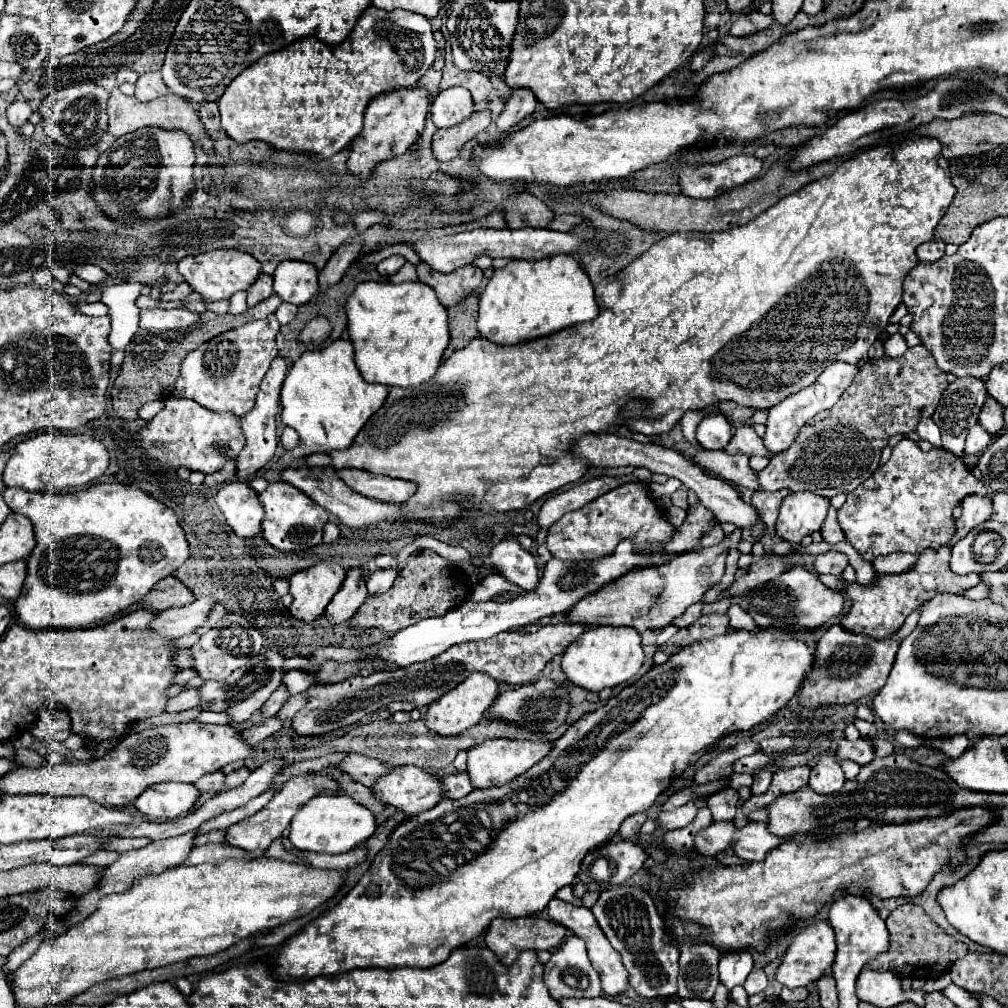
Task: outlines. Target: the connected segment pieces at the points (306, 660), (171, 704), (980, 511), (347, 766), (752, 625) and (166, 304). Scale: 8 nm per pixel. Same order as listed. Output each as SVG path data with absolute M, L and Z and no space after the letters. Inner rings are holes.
M295 656L295 657L286 659L283 665L283 670L285 672L289 672L291 670L296 669L299 666L306 667L310 671L314 670L314 668L312 667L312 661L308 656L304 656L304 657Z
M197 689L181 691L177 697L167 701L167 711L165 713L179 713L179 711L185 711L185 709L193 709L197 703L199 703Z
M977 495L965 497L963 499L963 513L957 519L957 531L955 531L955 535L951 537L951 541L947 545L953 547L955 541L965 537L975 525L987 521L991 517L991 507L993 507L993 503L991 503L989 495L987 497L977 497Z
M351 753L351 755L345 755L339 763L337 763L337 769L351 775L355 781L363 783L365 787L373 785L381 775L389 773L393 767L377 761L377 759L371 759L371 757L365 757L365 755L357 755L357 753Z
M731 605L727 615L731 621L731 629L743 629L743 631L755 631L757 629L757 623L753 621L753 617L747 611L743 611L739 605Z
M140 295L137 299L137 306L140 309L151 309L151 308L160 308L160 309L172 309L179 308L183 306L185 300L177 301L165 301L164 299L153 299L150 296Z

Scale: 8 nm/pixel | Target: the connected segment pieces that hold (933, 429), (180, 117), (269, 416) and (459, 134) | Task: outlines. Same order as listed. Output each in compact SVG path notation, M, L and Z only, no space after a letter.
M923 419L923 421L919 421L919 425L917 425L915 431L919 433L919 437L921 437L923 441L929 441L933 447L941 447L939 427L933 423L933 419Z
M113 89L111 91L111 97L109 97L109 107L107 107L107 113L109 113L109 133L115 135L115 137L121 137L121 135L127 135L135 129L141 129L141 127L159 127L159 129L179 129L179 131L185 131L191 139L199 139L201 141L201 147L205 151L213 151L213 139L211 135L205 131L203 123L201 123L201 117L199 113L195 111L195 107L179 97L179 95L163 95L155 101L149 101L149 103L141 103L137 101L135 97L131 95L125 95L121 93L119 89Z
M277 357L271 363L267 375L261 381L255 407L247 415L241 417L241 427L243 427L247 443L245 443L243 451L237 457L237 479L249 479L251 475L255 475L275 455L275 449L277 449L277 425L275 425L275 417L279 413L279 393L281 393L281 385L283 385L285 375L287 375L287 363L281 357Z
M475 111L463 123L455 125L451 129L435 131L433 141L431 141L431 149L433 149L435 159L441 161L441 163L447 163L447 161L455 159L459 155L459 151L463 149L463 145L471 137L475 137L479 131L483 131L489 123L491 123L489 111Z

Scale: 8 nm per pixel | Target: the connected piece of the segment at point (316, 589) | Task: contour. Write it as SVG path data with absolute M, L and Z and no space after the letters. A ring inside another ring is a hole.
M321 561L289 577L289 593L293 597L289 613L305 623L319 619L333 595L341 589L345 575L345 569L337 563Z

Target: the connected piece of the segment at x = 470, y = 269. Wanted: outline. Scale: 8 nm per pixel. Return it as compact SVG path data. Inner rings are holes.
M419 263L417 275L421 283L435 289L441 305L447 309L463 297L477 293L483 283L483 271L473 265L465 265L453 273L437 273L427 263Z

